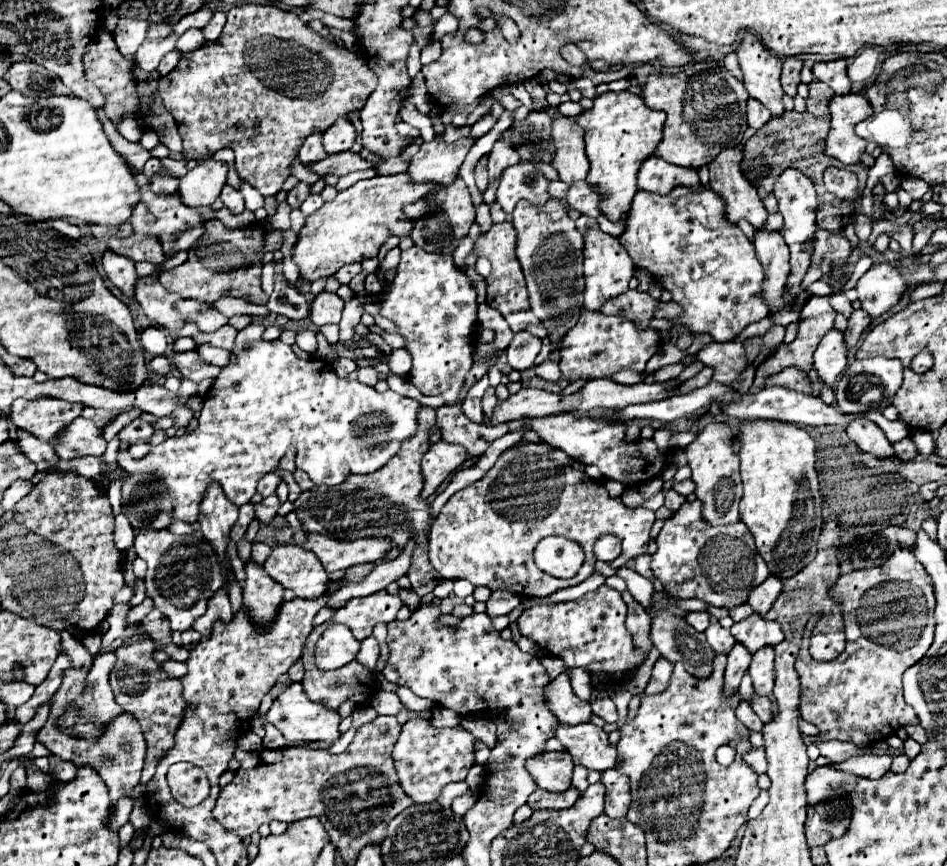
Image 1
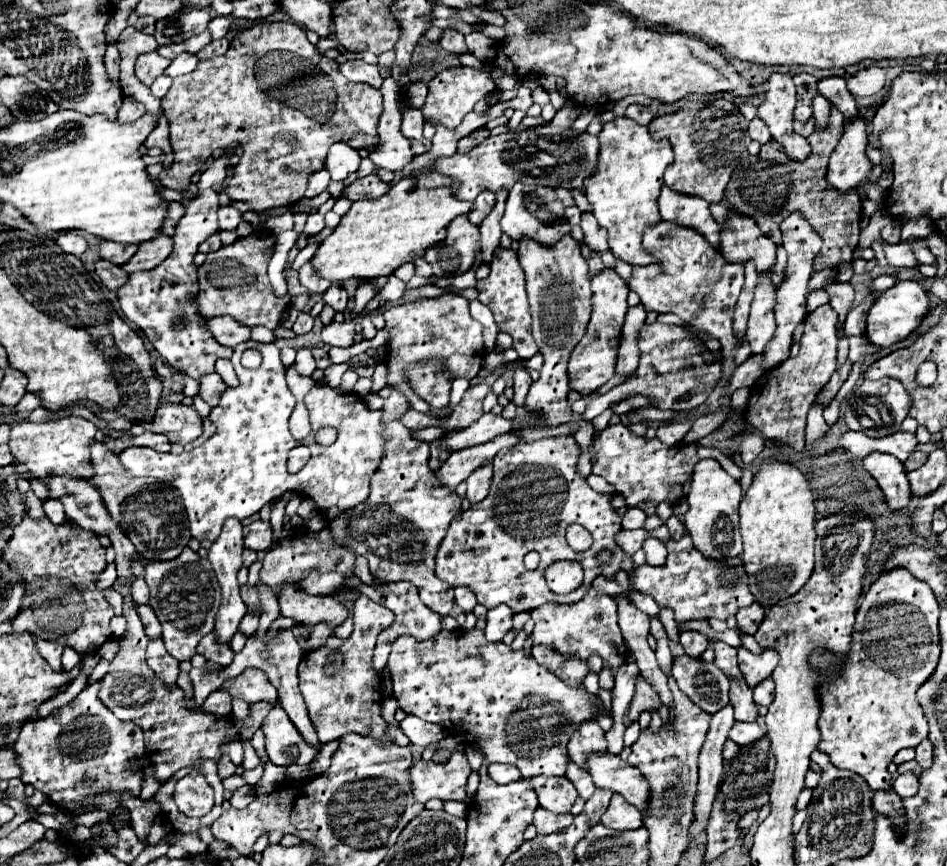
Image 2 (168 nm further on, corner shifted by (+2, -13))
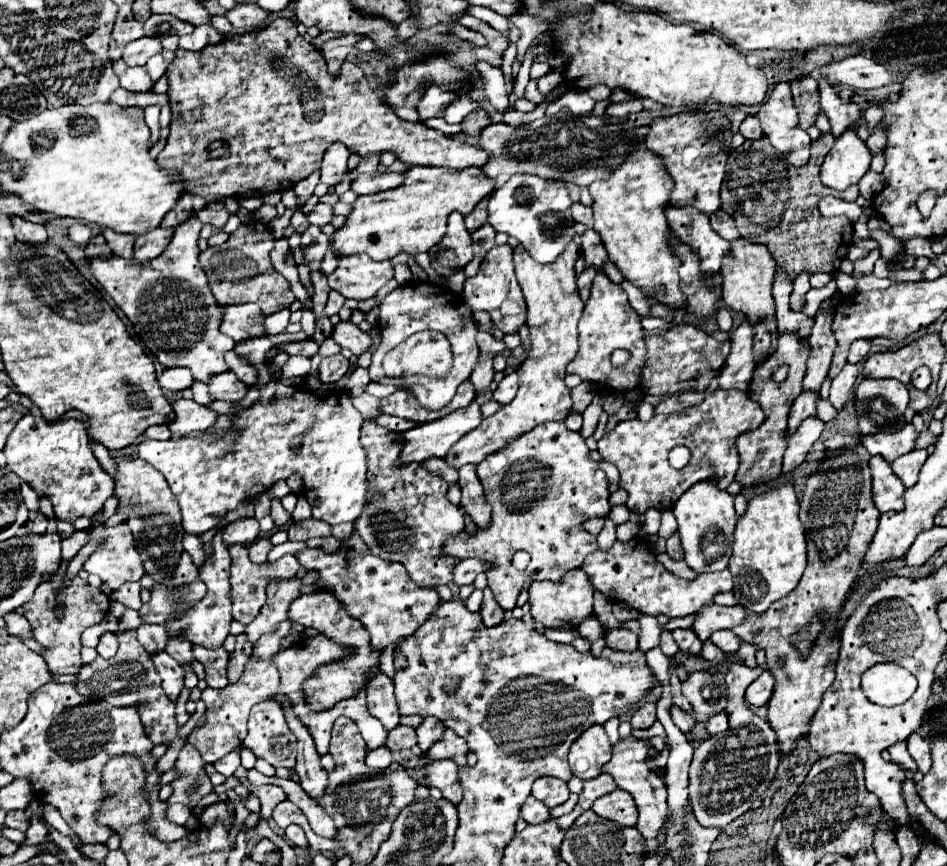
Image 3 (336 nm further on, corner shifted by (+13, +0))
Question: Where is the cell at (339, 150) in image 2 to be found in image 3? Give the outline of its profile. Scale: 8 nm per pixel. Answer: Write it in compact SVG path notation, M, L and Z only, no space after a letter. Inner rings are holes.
M333 142L321 162L321 182L327 186L335 186L343 180L343 174L347 172L347 158L349 158L349 148L345 148L341 142Z

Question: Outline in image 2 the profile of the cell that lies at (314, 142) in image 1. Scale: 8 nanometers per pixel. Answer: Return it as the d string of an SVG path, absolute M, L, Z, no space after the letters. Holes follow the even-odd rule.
M322 169L322 171L318 171L318 173L312 173L312 175L310 175L308 189L306 189L306 197L312 199L312 197L320 195L322 191L326 191L328 183L330 183L330 175L328 175L326 169Z

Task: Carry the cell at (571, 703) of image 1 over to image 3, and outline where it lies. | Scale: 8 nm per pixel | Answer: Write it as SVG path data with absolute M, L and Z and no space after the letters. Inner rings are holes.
M589 726L569 750L569 766L581 780L589 780L601 774L601 766L611 758L611 744L603 726Z

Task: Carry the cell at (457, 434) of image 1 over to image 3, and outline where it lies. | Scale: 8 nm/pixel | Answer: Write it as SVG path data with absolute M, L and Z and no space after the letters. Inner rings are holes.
M465 464L463 468L459 468L459 486L463 492L461 506L465 508L465 512L473 518L473 522L479 528L485 528L489 524L489 518L491 518L491 508L485 502L483 488L481 488L481 482L475 474L473 464Z

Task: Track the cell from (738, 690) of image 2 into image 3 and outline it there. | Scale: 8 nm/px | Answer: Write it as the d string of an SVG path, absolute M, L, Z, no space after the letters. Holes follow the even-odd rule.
M709 640L703 642L703 650L701 650L699 656L705 658L705 660L709 660L709 662L715 662L715 664L721 664L725 660L725 654L717 646L713 646Z

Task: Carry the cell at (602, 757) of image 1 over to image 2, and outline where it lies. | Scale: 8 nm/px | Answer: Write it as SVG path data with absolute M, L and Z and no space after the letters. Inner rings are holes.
M594 753L588 759L588 771L598 789L620 793L628 803L632 803L646 815L648 781L644 779L644 775L640 775L640 769L628 765L612 753Z

